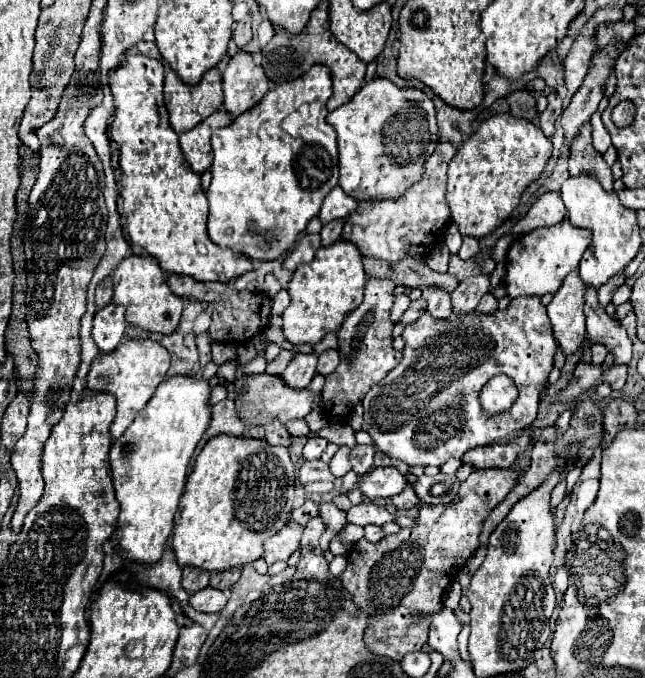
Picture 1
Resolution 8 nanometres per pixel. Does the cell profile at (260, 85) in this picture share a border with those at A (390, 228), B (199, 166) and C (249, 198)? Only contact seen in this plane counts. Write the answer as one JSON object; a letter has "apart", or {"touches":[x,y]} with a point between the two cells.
{"A":"apart","B":{"touches":[228,112]},"C":{"touches":[256,104]}}

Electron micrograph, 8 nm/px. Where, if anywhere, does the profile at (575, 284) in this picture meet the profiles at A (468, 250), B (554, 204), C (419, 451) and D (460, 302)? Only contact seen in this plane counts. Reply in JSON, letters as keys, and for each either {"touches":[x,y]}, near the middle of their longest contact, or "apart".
{"A":"apart","B":"apart","C":{"touches":[552,327]},"D":"apart"}

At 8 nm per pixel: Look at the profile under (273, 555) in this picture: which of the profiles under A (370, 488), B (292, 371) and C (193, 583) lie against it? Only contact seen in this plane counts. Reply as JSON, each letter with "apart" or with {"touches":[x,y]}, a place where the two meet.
{"A":"apart","B":"apart","C":"apart"}

